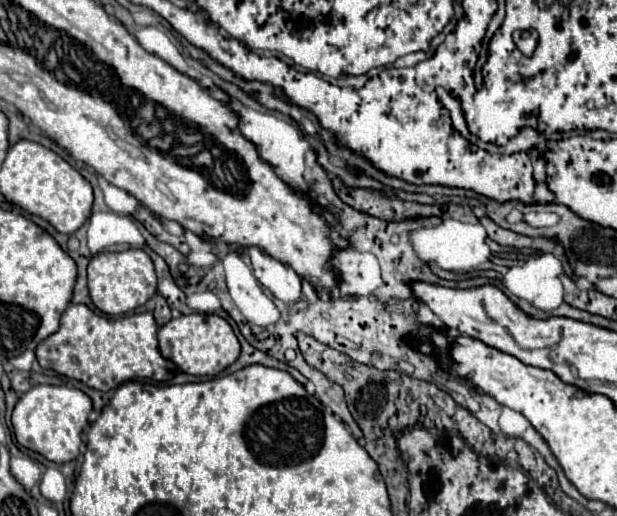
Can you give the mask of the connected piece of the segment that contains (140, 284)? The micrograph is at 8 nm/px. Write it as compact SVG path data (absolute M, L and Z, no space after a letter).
M124 250L124 252L106 252L92 256L88 264L88 290L94 306L108 314L126 314L148 302L156 294L156 272L150 256L144 250Z

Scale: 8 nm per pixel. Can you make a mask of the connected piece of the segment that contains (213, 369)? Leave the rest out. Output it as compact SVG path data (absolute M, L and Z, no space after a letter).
M186 314L172 318L158 330L158 346L162 356L172 360L182 372L210 378L228 368L240 354L240 342L232 326L216 314Z

